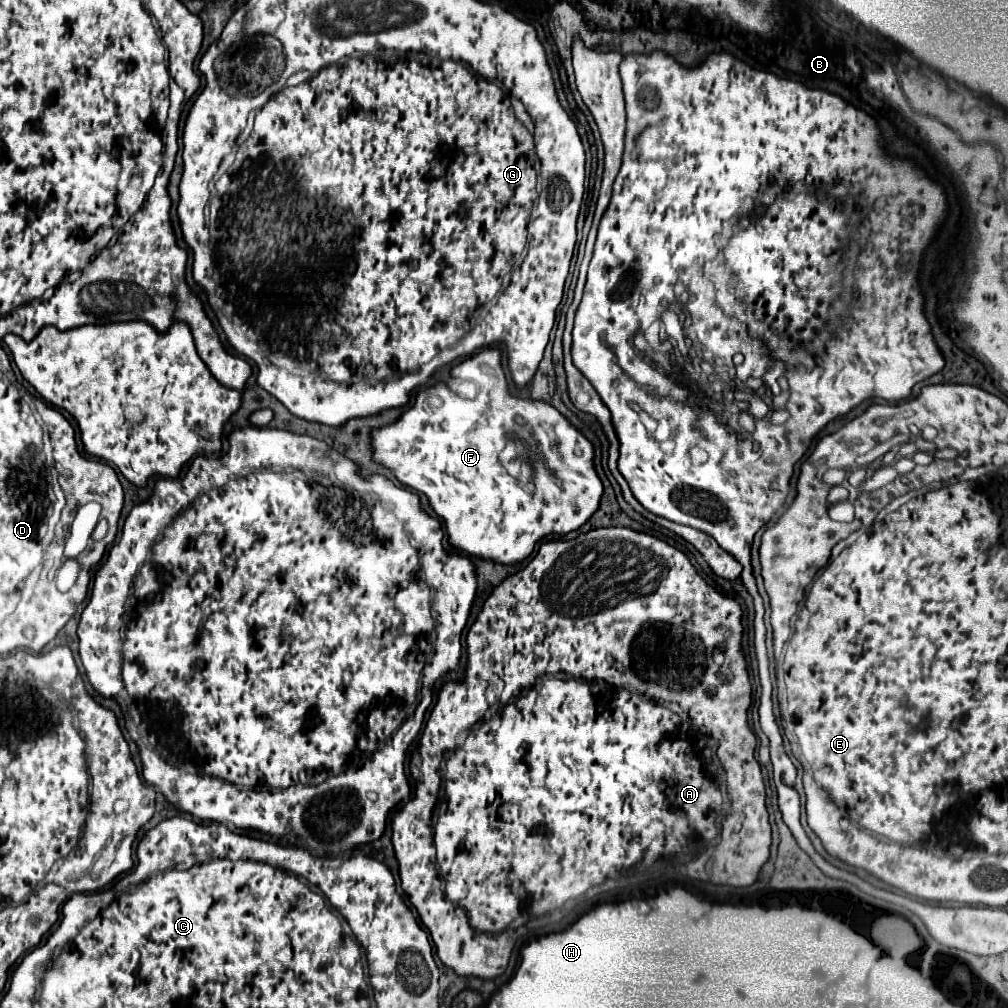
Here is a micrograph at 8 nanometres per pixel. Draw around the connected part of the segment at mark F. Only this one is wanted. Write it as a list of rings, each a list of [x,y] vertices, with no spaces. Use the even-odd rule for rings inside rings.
[[[483,349],[454,365],[447,385],[439,383],[417,393],[415,407],[409,407],[399,421],[373,431],[373,453],[375,461],[389,467],[403,485],[429,497],[433,511],[445,521],[449,543],[453,547],[467,555],[493,559],[497,563],[519,563],[533,551],[541,537],[575,531],[597,511],[603,485],[593,467],[591,443],[551,405],[511,397],[501,367],[501,353],[497,349]],[[517,423],[531,431],[543,457],[543,467],[529,479],[511,477],[497,461],[497,455],[507,445],[507,429],[513,429]]]

